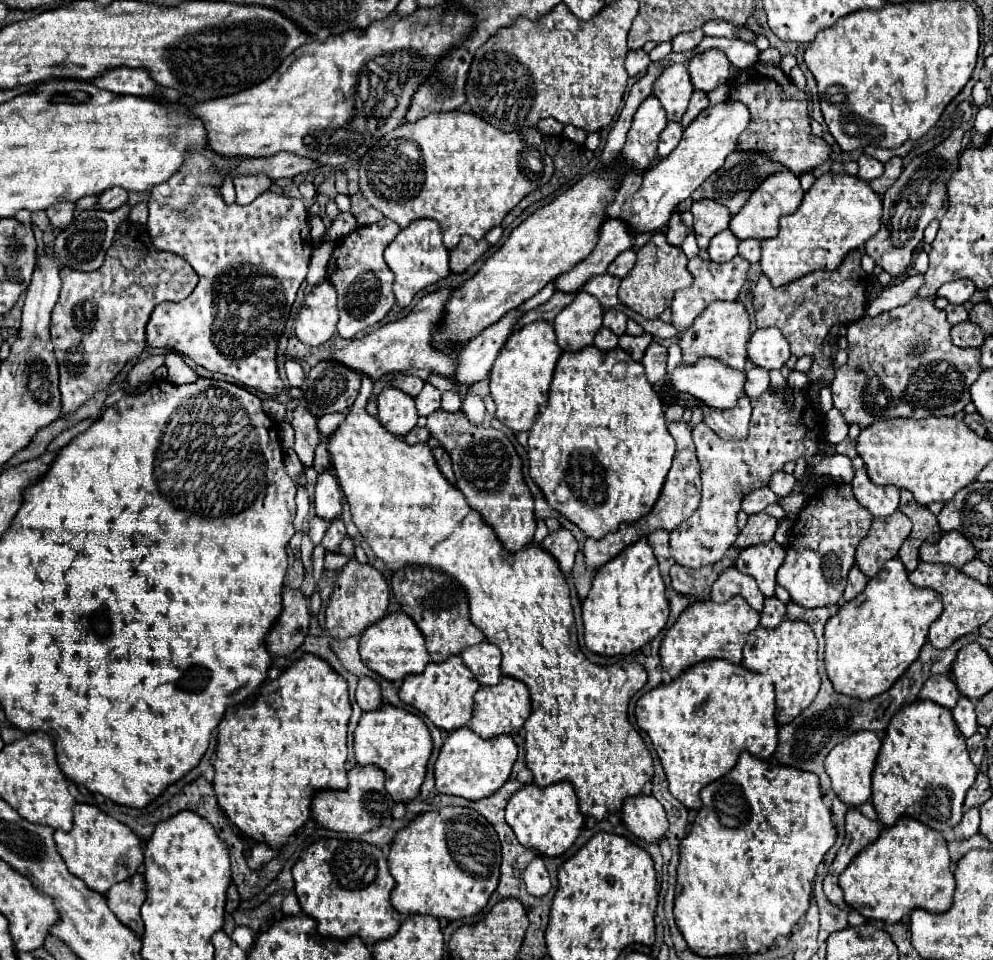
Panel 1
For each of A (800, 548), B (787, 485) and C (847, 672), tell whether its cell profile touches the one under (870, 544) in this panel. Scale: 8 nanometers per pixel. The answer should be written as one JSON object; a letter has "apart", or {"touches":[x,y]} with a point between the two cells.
{"A":{"touches":[861,540]},"B":"apart","C":{"touches":[883,566]}}

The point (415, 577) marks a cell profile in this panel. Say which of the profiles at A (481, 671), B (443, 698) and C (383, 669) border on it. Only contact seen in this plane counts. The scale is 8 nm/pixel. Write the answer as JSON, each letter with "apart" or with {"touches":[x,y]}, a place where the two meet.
{"A":{"touches":[470,646]},"B":{"touches":[446,658]},"C":{"touches":[420,631]}}

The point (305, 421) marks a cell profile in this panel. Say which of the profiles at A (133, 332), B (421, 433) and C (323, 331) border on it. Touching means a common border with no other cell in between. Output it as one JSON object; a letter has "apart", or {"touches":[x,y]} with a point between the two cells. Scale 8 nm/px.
{"A":"apart","B":"apart","C":"apart"}

